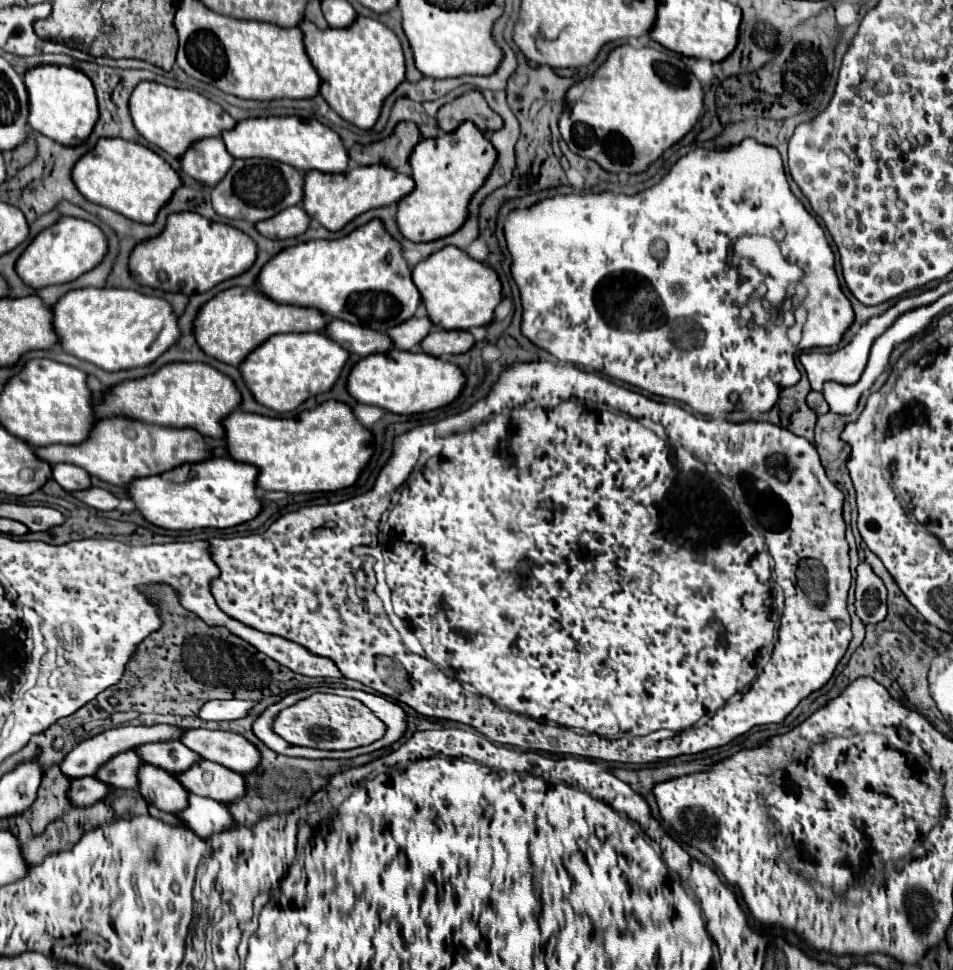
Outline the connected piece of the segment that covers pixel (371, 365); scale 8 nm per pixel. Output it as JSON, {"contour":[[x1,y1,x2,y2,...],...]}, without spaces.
{"contour":[[391,349,389,353,373,353,357,361,347,377,347,393,365,405,375,405,391,413,413,415,451,403,463,389,465,377,457,365,427,353,409,353]]}

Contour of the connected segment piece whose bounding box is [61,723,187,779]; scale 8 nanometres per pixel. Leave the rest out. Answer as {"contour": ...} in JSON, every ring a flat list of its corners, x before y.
{"contour":[[161,723,161,725,123,725,123,727,115,727,115,729,109,729,109,731,103,731,91,739,85,739,81,741,61,763,61,771,67,775,67,777,85,777,85,775,95,775,97,769,103,765,103,761,109,761,113,759,117,753,125,753,129,749,135,749,137,745,145,745,145,743,153,743,153,741,173,741,173,739,181,739,181,735,185,733,187,729,183,727,177,727,177,725,167,725,167,723]]}

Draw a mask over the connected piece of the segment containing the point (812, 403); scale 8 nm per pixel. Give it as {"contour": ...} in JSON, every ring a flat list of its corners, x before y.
{"contour":[[811,391,809,397,807,397,807,403,809,403,809,407,811,407,815,413,819,413,819,415,829,411,829,405,827,405,823,393,819,393,819,391]]}

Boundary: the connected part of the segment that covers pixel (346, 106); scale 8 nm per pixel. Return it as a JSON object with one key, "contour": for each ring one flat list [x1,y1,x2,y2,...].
{"contour":[[357,17,343,29,319,29,307,19,297,27,303,31,305,51,321,77,321,97,345,121,359,129,371,129,385,97,405,79,405,61,397,35,377,19,367,17]]}

